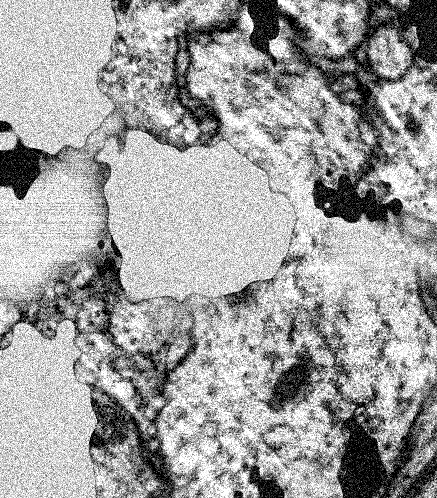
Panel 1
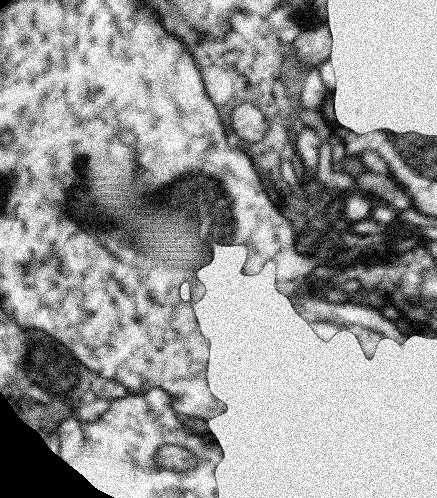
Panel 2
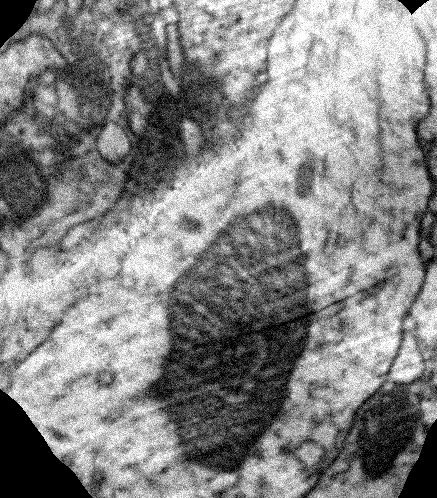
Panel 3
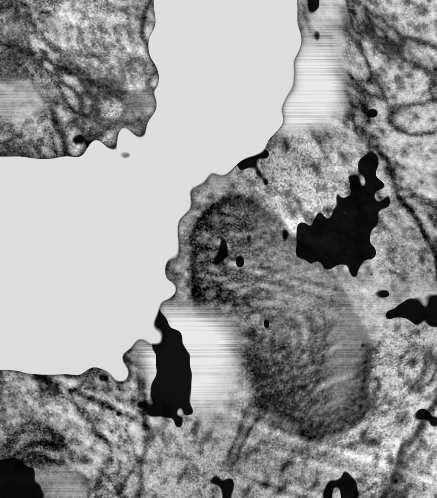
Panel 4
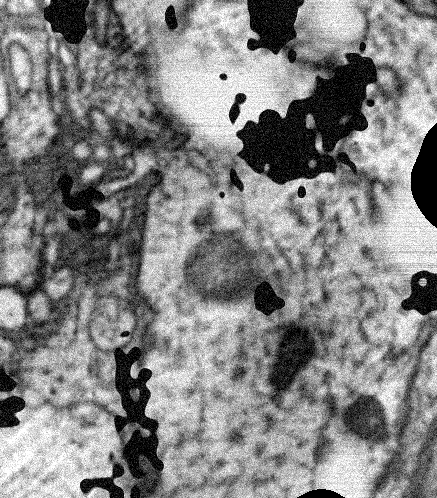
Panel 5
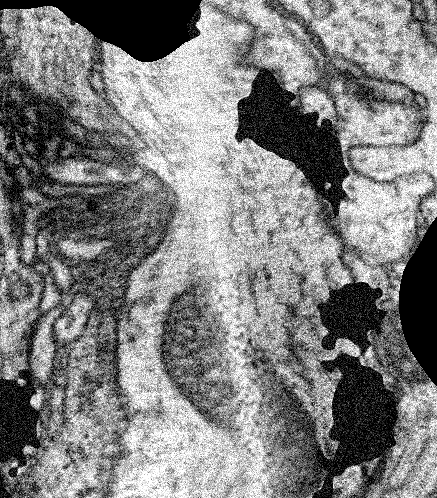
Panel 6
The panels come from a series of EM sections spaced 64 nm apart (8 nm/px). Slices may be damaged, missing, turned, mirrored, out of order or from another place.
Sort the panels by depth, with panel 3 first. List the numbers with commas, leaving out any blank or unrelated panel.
3, 4, 6, 2, 5, 1

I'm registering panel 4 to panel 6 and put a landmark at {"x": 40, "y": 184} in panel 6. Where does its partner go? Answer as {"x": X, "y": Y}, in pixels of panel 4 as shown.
{"x": 80, "y": 117}

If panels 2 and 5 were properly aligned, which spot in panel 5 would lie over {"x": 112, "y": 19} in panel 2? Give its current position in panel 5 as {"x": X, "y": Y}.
{"x": 170, "y": 482}

